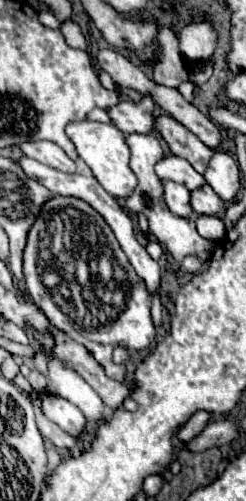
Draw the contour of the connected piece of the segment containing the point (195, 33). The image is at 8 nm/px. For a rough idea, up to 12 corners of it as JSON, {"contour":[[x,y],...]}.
{"contour":[[212,19],[188,21],[180,31],[180,53],[208,61],[218,33]]}

